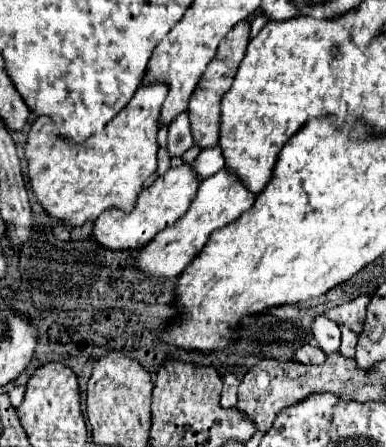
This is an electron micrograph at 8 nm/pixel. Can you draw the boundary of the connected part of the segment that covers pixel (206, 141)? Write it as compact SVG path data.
M239 21L229 33L227 37L221 41L217 55L213 57L213 61L207 65L205 75L201 77L201 81L197 83L191 101L189 101L189 119L191 119L191 131L193 131L193 139L195 145L207 149L219 143L219 127L221 127L221 99L223 95L231 89L231 83L235 79L235 71L247 51L249 45L249 33L251 33L251 23L249 21Z

